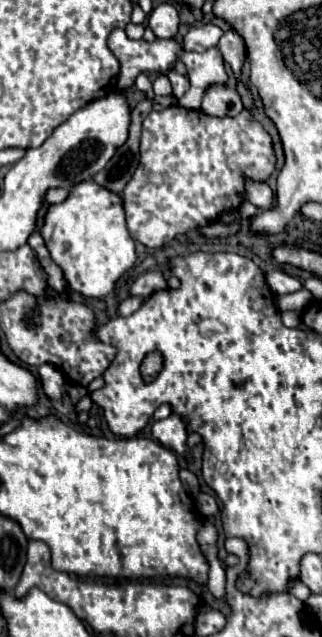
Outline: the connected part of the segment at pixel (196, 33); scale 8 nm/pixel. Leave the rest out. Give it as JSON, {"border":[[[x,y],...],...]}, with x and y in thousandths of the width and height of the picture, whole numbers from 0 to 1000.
{"border":[[[652,36],[615,39],[615,42],[596,42],[578,52],[578,58],[565,64],[565,74],[571,74],[571,80],[627,83],[627,80],[646,80],[646,77],[671,74],[683,58],[689,58],[689,46],[677,46],[671,39],[652,39]]]}

